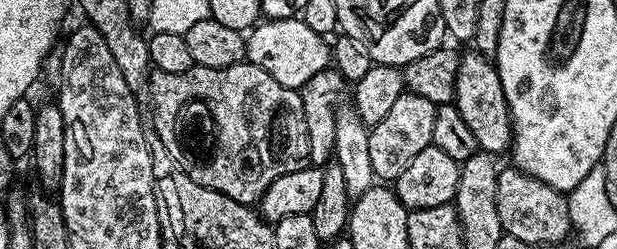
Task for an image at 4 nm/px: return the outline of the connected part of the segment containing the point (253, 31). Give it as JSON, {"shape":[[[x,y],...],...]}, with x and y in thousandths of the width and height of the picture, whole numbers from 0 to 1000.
{"shape":[[[488,68],[475,76],[434,76],[413,92],[407,108],[400,161],[399,249],[417,261],[417,277],[429,277],[442,325],[455,325],[455,341],[486,357],[501,325],[501,309],[514,309],[514,293],[532,281],[538,249],[536,189],[522,141],[507,133],[501,100]]]}

